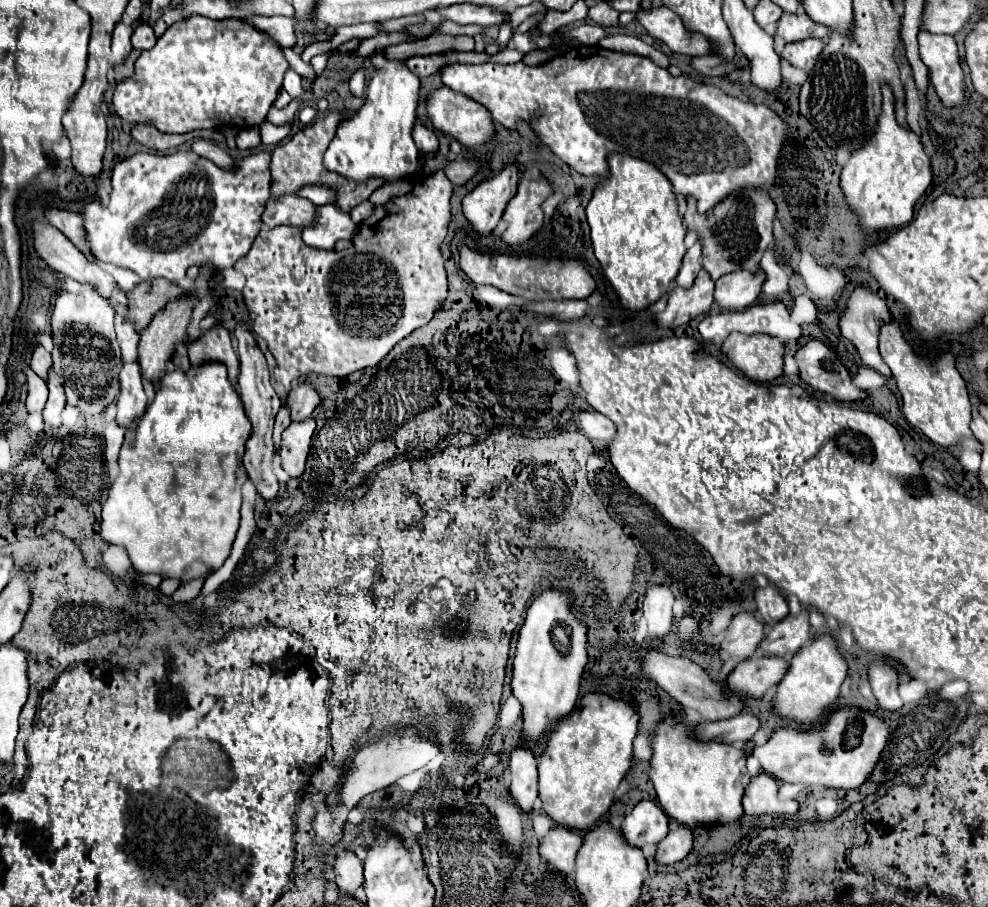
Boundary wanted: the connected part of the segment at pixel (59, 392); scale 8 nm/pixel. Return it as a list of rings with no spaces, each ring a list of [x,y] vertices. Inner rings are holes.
[[[50,368],[48,372],[48,378],[46,378],[46,386],[48,386],[48,400],[46,400],[46,406],[44,406],[44,422],[50,426],[50,428],[58,428],[60,426],[60,414],[66,406],[66,396],[64,396],[64,388],[58,380],[58,376],[54,374],[54,370]]]

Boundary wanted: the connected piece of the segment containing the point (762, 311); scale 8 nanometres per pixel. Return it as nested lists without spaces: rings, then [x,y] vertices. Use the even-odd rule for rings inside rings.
[[[758,302],[758,304],[748,306],[746,310],[740,310],[740,312],[716,312],[716,314],[708,314],[698,324],[698,330],[700,330],[700,336],[704,338],[704,342],[708,342],[708,344],[712,344],[714,338],[726,338],[732,332],[742,332],[742,334],[768,334],[768,336],[780,338],[782,342],[798,340],[802,336],[800,324],[796,324],[792,320],[788,306],[782,304],[782,302]]]

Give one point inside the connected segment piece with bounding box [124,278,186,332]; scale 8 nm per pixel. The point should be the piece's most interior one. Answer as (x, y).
(148, 297)

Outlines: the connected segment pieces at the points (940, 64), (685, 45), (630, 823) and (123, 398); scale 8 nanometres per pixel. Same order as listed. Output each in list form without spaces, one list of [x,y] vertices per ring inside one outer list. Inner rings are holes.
[[[918,34],[920,58],[924,60],[932,84],[944,106],[958,106],[964,102],[964,74],[958,60],[958,46],[952,36]]]
[[[652,8],[648,12],[638,12],[636,18],[648,30],[652,38],[662,40],[670,50],[686,56],[710,56],[716,48],[714,44],[698,32],[688,32],[684,20],[668,8]]]
[[[642,800],[622,822],[622,834],[632,846],[658,844],[668,834],[670,818],[652,800]]]
[[[138,362],[124,364],[120,370],[120,396],[116,414],[118,424],[128,428],[146,410],[146,404],[148,402],[140,380],[140,364]]]

